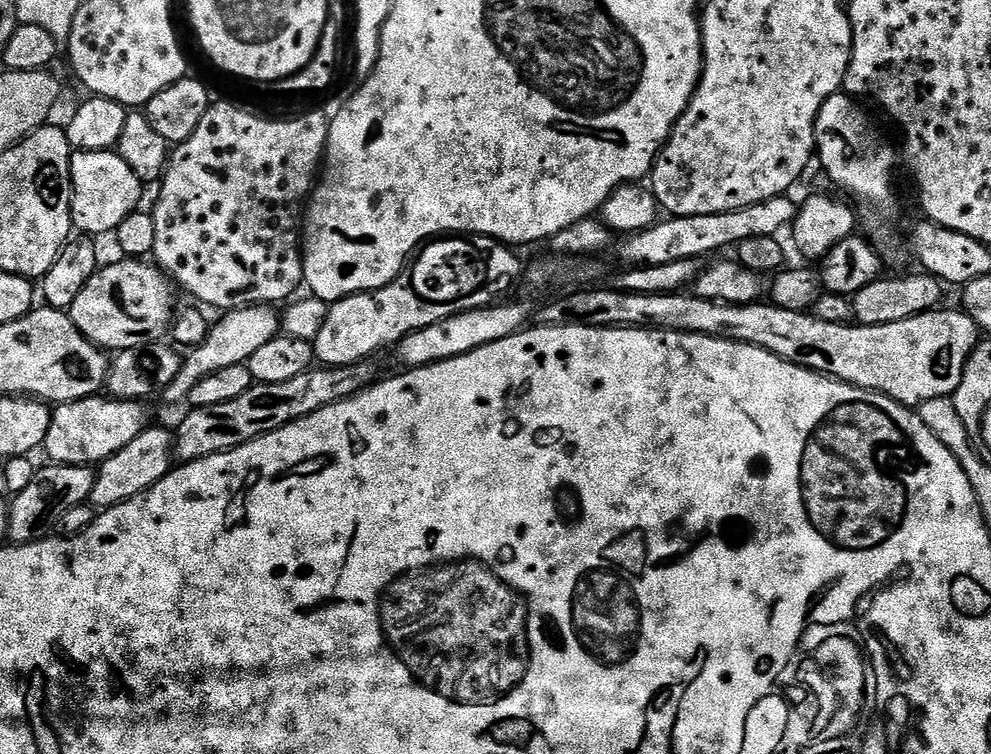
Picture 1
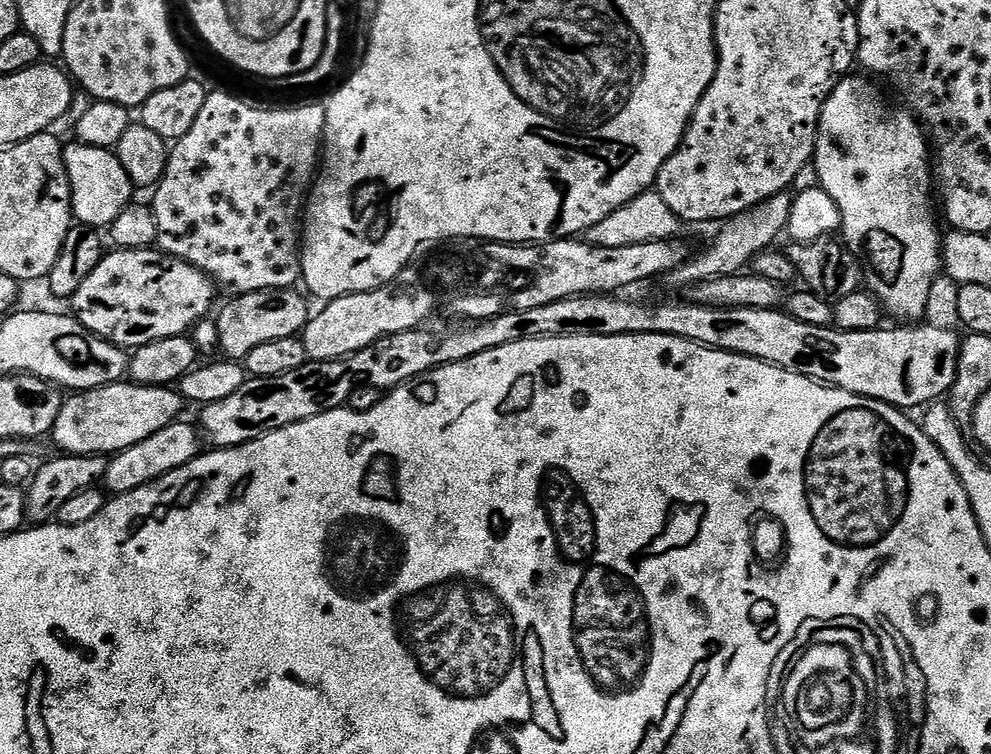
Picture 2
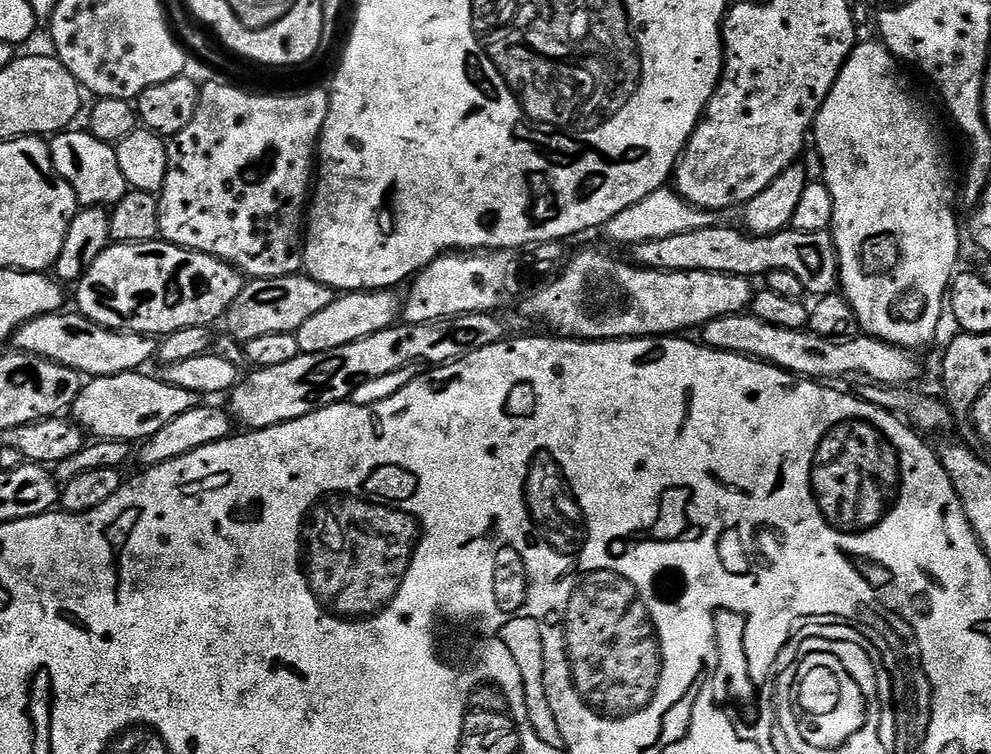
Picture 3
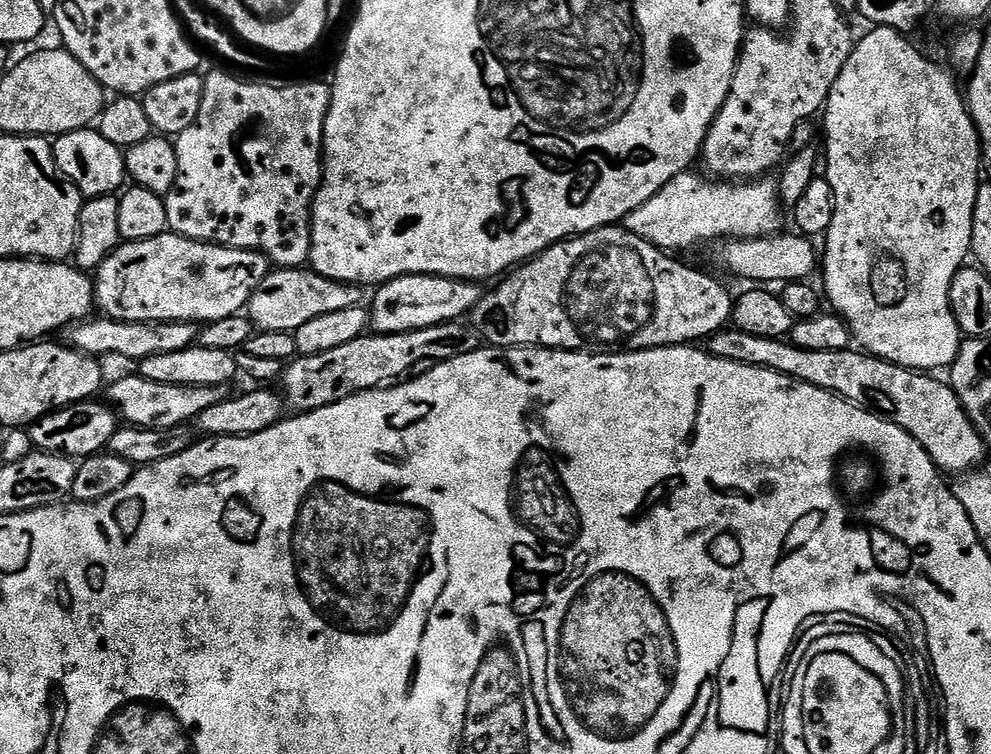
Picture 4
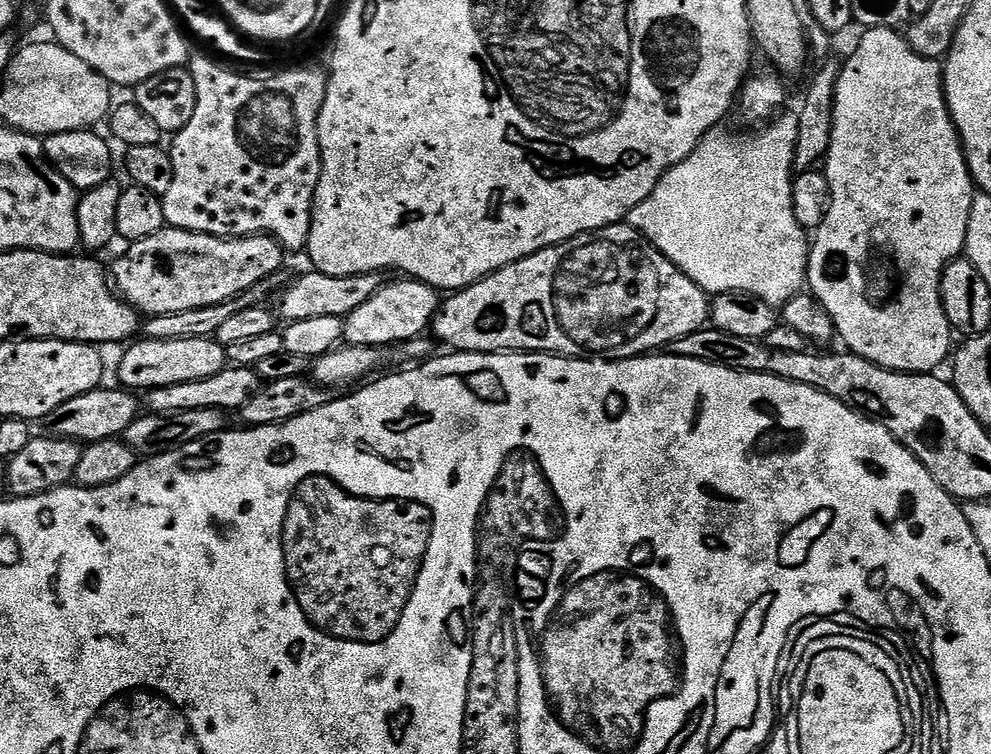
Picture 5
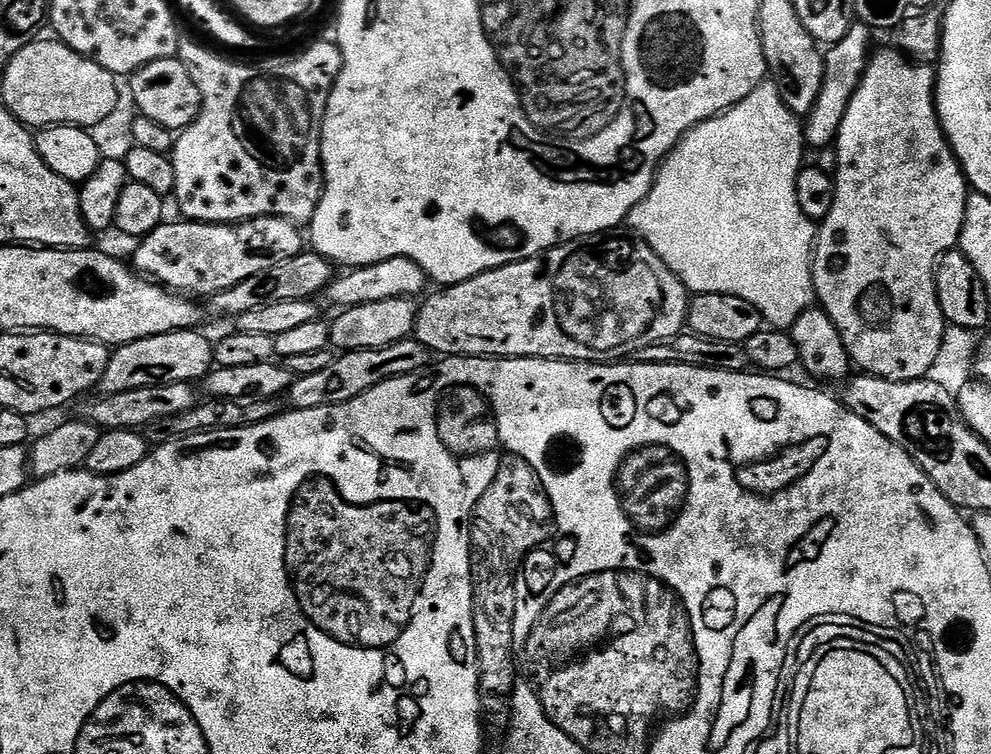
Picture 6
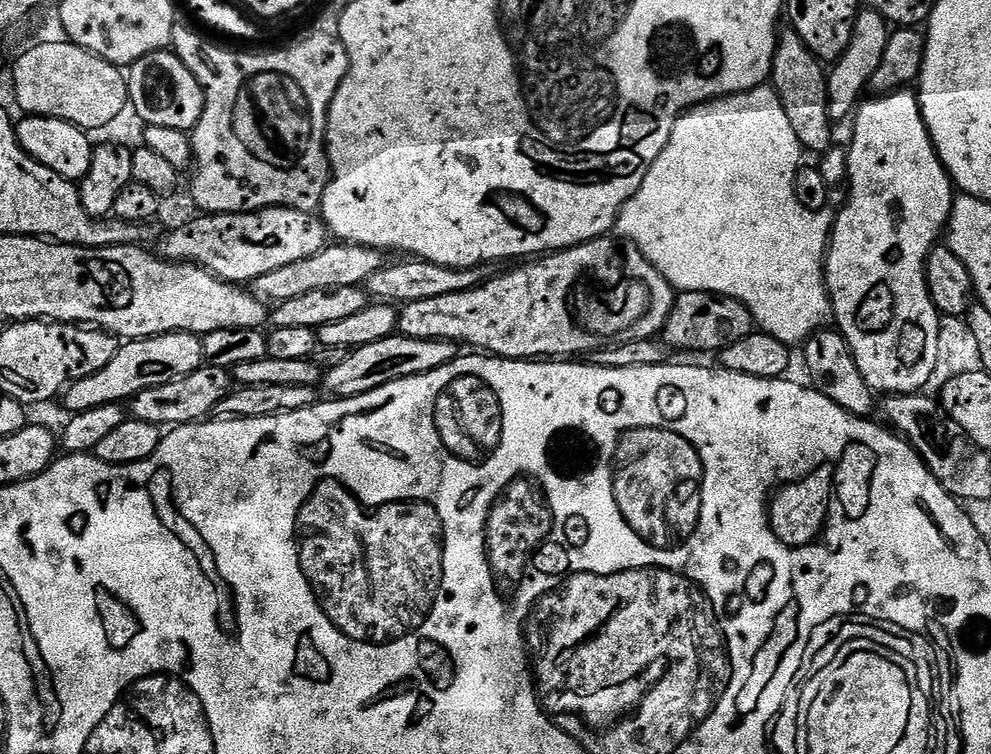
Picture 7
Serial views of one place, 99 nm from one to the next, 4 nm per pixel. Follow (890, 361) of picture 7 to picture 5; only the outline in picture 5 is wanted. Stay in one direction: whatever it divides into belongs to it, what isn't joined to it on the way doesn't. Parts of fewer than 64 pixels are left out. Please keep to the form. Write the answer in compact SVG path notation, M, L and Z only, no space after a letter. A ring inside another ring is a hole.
M870 28L863 35L864 37L857 42L852 57L846 62L843 61L840 77L836 83L832 141L828 147L826 163L822 168L830 182L832 201L822 226L815 229L814 239L808 250L806 284L812 295L818 302L822 302L822 306L830 314L836 327L836 336L844 339L843 347L852 355L861 356L878 366L889 368L891 372L932 374L937 371L936 367L944 359L945 361L949 359L954 348L954 343L952 344L954 329L948 323L940 301L940 279L944 267L964 252L974 195L972 171L968 168L964 146L960 142L956 123L952 121L948 99L944 96L944 70L941 61L922 58L922 54L908 47L907 39L895 28Z

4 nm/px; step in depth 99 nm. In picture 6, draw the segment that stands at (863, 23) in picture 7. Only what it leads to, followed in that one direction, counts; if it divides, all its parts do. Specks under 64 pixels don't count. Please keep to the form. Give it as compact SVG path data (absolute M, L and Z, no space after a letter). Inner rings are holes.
M854 22L842 38L842 42L831 45L824 52L824 73L822 74L822 90L818 90L818 102L814 102L814 110L803 121L804 143L809 149L824 148L833 143L840 129L842 118L846 118L846 106L850 106L850 98L860 85L860 79L868 68L868 62L873 55L872 48L873 29L867 24Z

